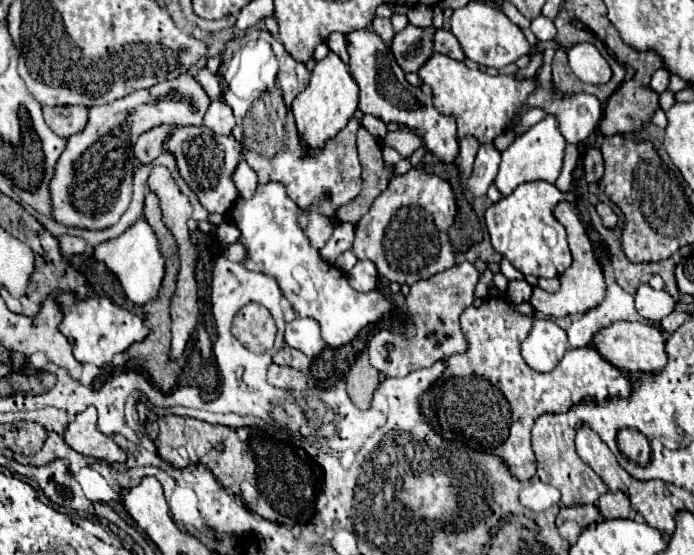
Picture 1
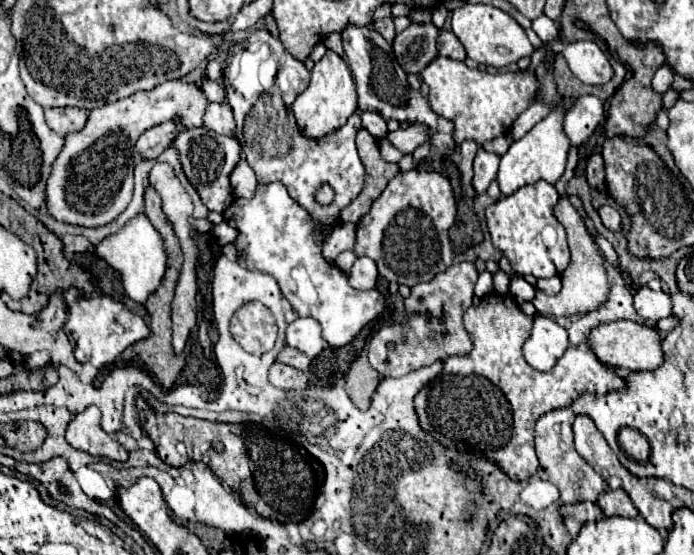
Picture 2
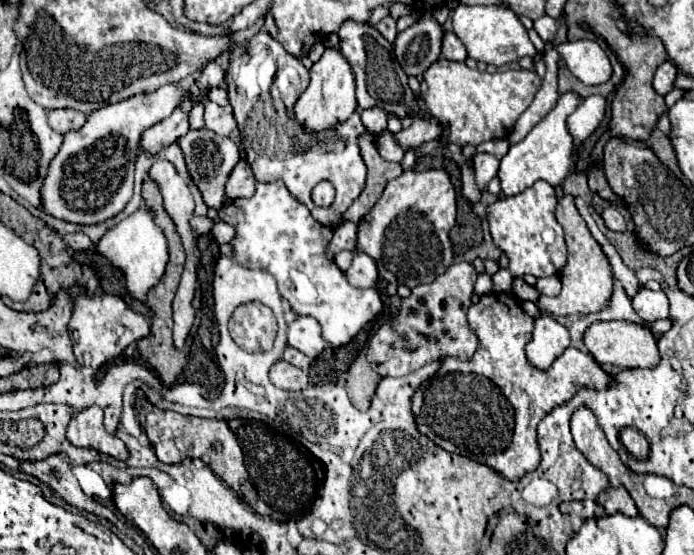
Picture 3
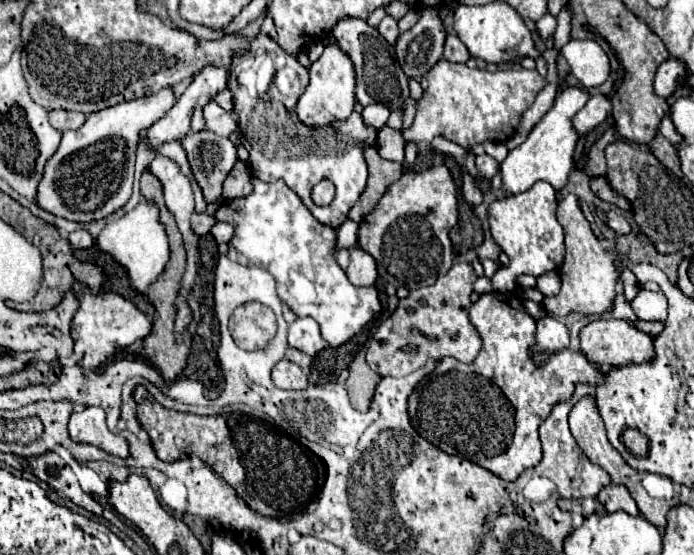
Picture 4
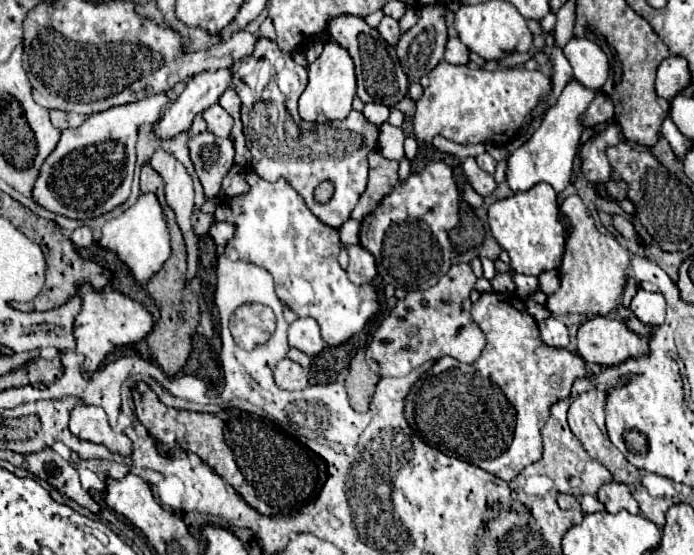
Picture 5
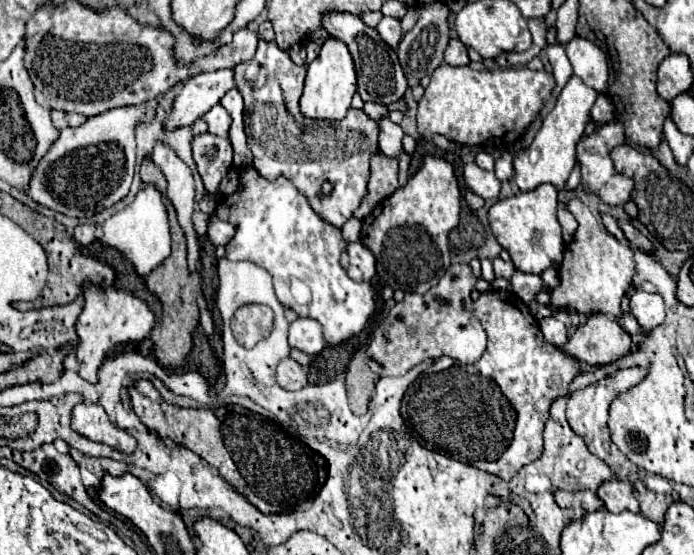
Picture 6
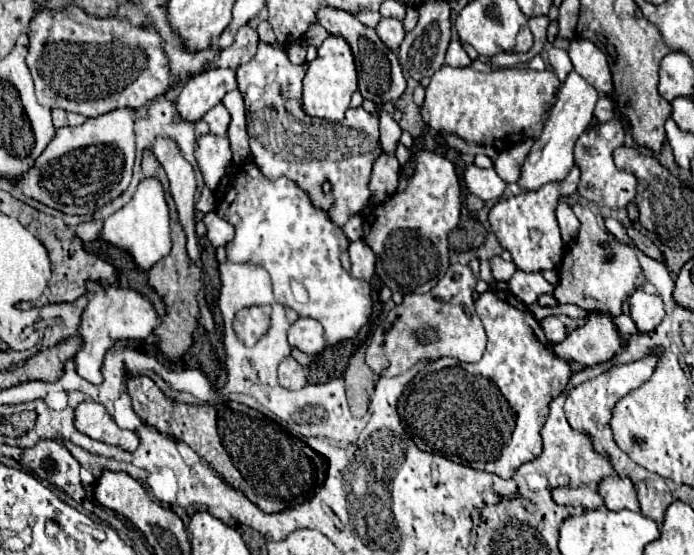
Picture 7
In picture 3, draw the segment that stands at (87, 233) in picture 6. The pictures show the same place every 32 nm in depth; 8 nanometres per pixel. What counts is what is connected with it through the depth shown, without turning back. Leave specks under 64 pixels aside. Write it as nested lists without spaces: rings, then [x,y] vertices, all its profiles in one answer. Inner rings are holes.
[[[74,232],[74,234],[68,234],[66,238],[66,244],[70,246],[70,250],[88,250],[92,246],[90,238],[84,234],[84,232]]]

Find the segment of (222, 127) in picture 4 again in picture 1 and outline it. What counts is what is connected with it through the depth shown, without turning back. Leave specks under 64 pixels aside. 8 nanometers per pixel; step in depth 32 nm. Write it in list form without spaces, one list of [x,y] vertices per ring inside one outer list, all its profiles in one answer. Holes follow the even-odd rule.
[[[214,100],[204,116],[204,126],[208,126],[216,134],[232,134],[234,128],[232,108],[224,100]]]

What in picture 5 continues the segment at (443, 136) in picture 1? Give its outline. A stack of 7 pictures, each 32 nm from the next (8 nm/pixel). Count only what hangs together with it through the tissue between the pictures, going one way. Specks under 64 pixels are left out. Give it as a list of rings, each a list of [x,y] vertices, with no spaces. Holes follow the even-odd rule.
[[[342,14],[326,24],[328,34],[338,42],[348,48],[354,64],[356,64],[356,78],[358,78],[358,96],[362,98],[364,104],[368,102],[380,102],[388,108],[396,106],[404,96],[406,96],[406,74],[402,72],[402,66],[396,58],[396,50],[378,34],[376,28],[370,28],[362,18]]]

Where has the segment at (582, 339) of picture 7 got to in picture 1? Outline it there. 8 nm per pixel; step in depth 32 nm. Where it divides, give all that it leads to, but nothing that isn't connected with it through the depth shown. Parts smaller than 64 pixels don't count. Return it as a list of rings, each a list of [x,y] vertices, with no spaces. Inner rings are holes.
[[[624,320],[614,322],[594,334],[592,346],[604,360],[608,360],[616,368],[628,370],[628,372],[650,372],[652,374],[652,372],[658,372],[660,368],[664,368],[664,364],[668,360],[668,356],[664,352],[662,332],[650,324],[640,324],[640,322],[624,322]]]

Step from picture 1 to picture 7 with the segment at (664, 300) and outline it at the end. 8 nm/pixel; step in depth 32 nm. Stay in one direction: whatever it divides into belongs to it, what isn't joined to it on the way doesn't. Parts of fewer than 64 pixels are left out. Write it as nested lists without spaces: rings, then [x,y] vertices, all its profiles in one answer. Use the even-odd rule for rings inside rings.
[[[636,290],[628,298],[628,304],[630,304],[630,316],[640,334],[650,332],[664,318],[664,304],[656,294],[652,296],[652,294],[646,294],[644,290]]]

